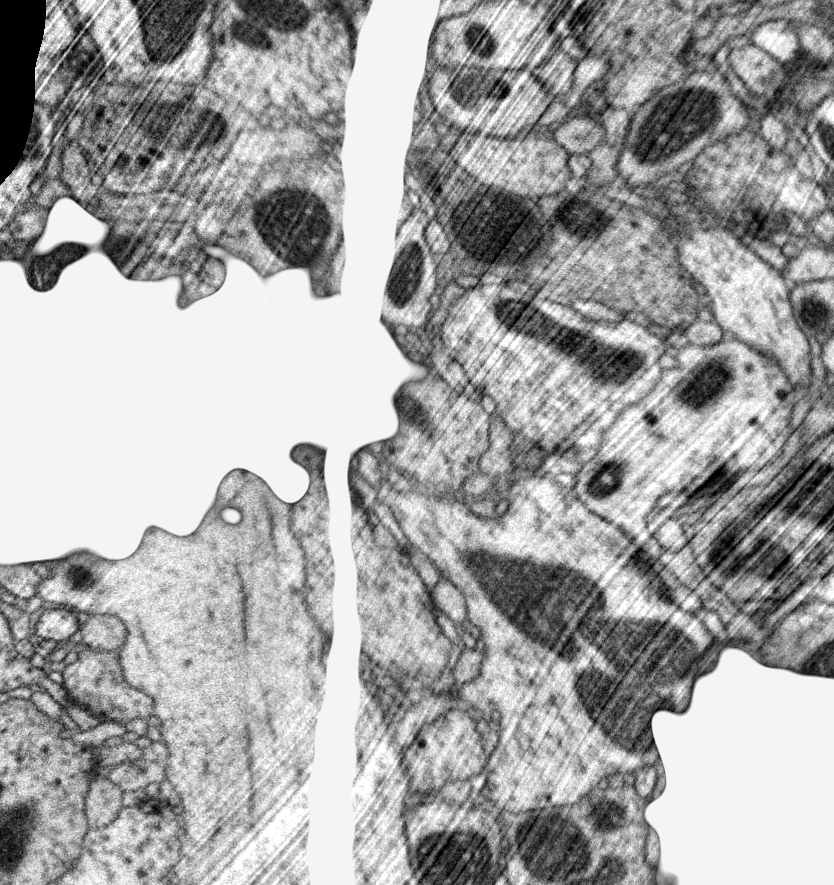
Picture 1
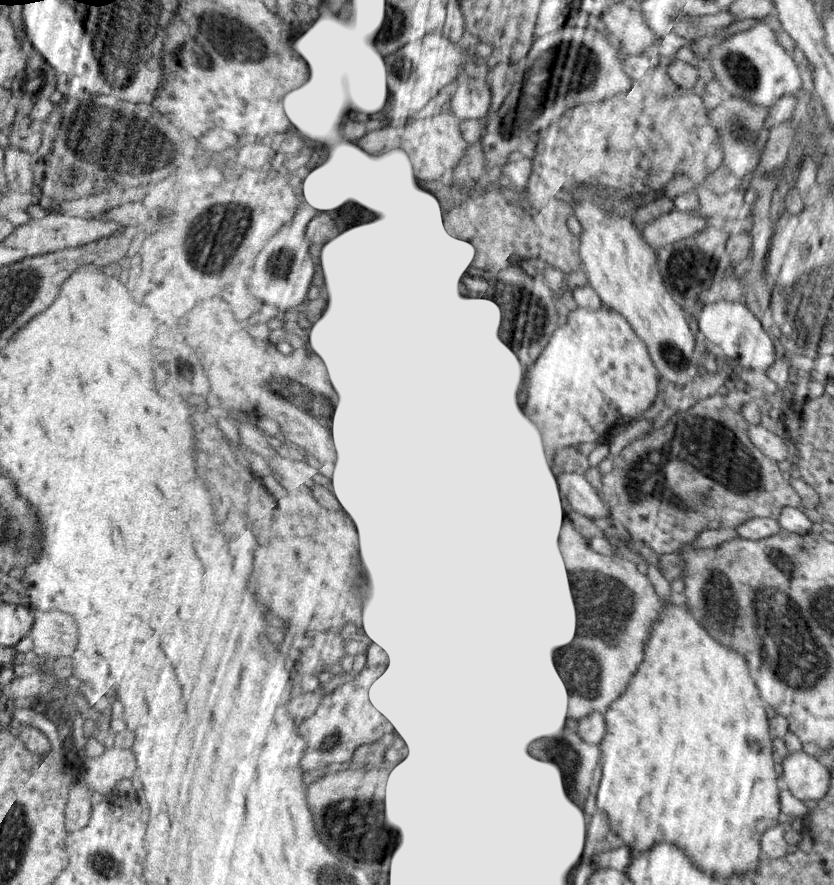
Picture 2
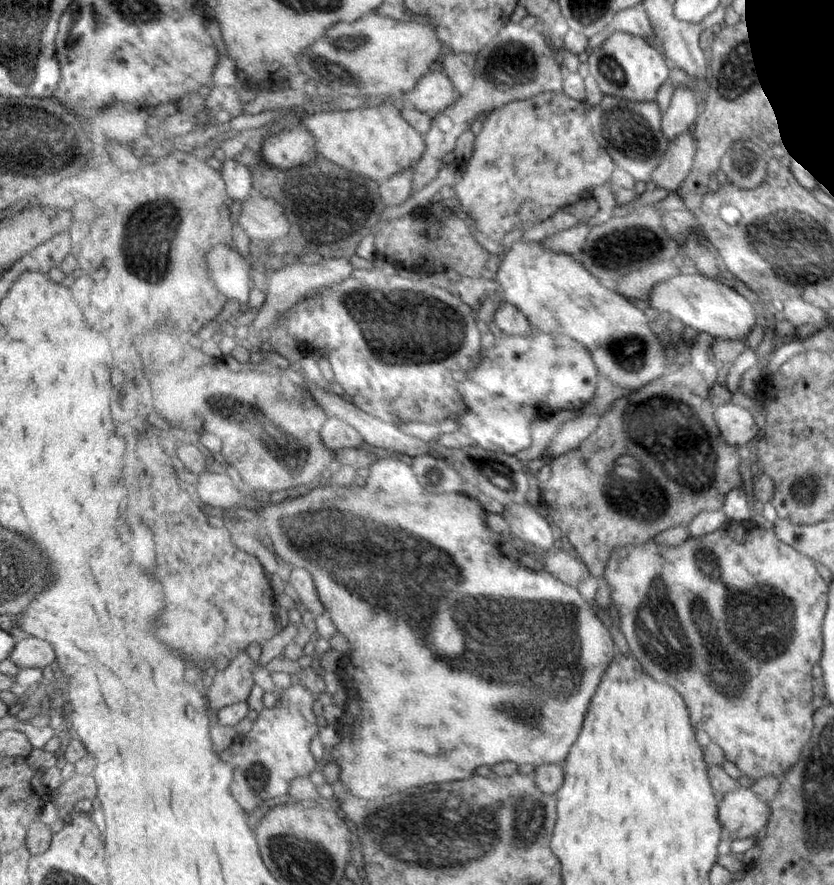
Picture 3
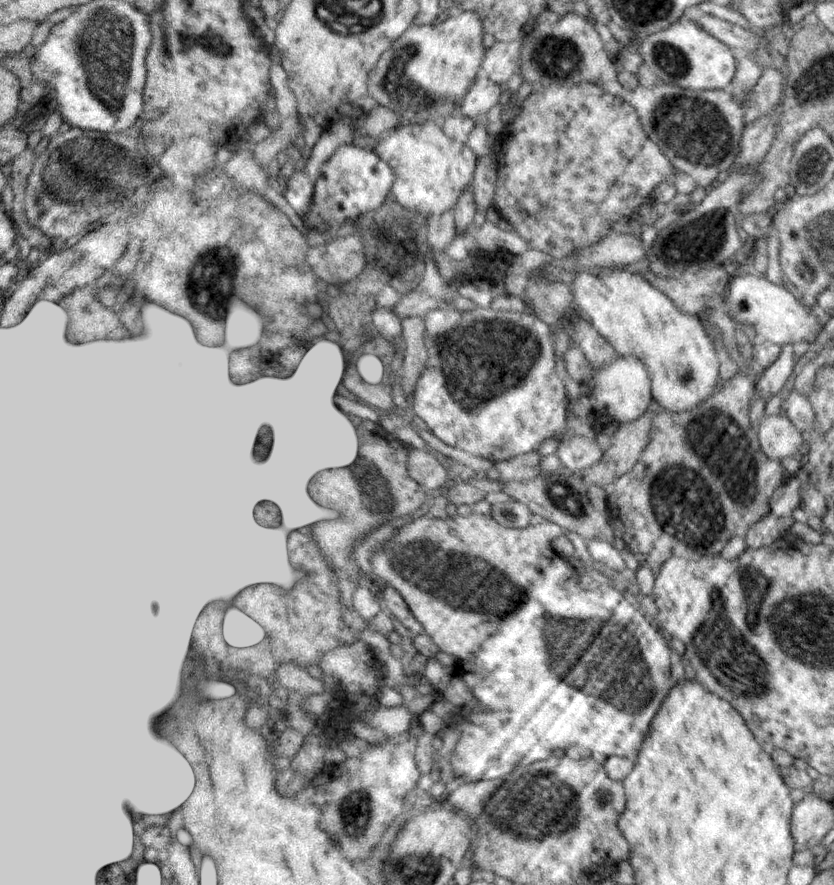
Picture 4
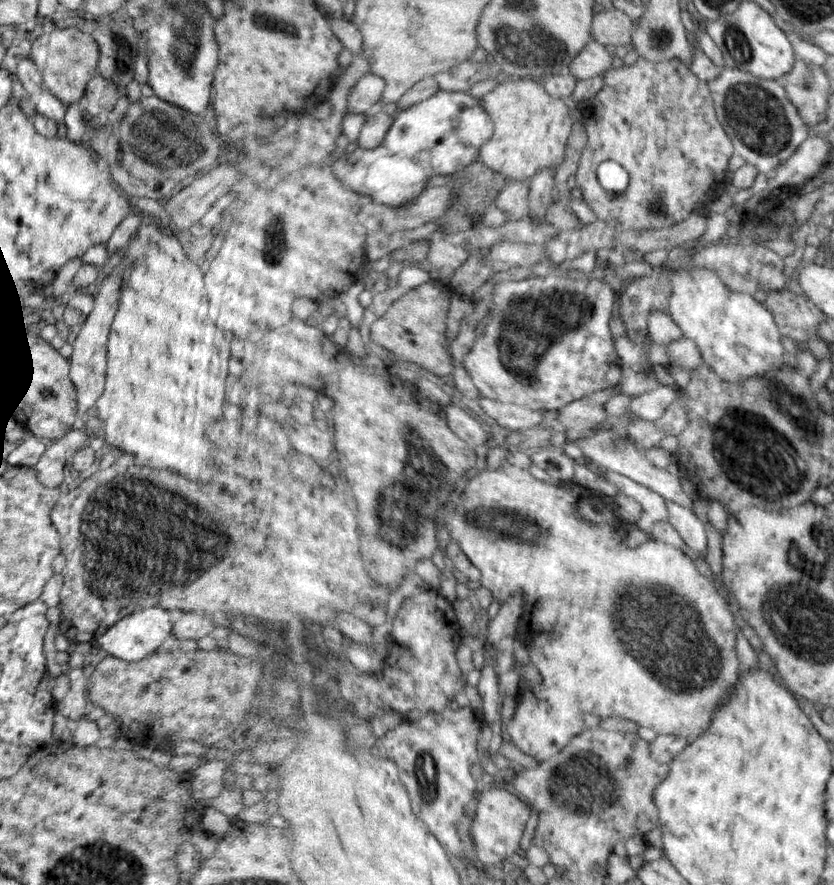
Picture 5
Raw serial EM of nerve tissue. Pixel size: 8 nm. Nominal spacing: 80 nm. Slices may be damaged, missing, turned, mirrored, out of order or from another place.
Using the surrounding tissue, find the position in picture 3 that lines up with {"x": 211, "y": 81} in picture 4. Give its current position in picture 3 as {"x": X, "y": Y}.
{"x": 127, "y": 44}

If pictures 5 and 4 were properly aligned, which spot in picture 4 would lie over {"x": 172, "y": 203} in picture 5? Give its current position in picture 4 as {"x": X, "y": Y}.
{"x": 85, "y": 236}

